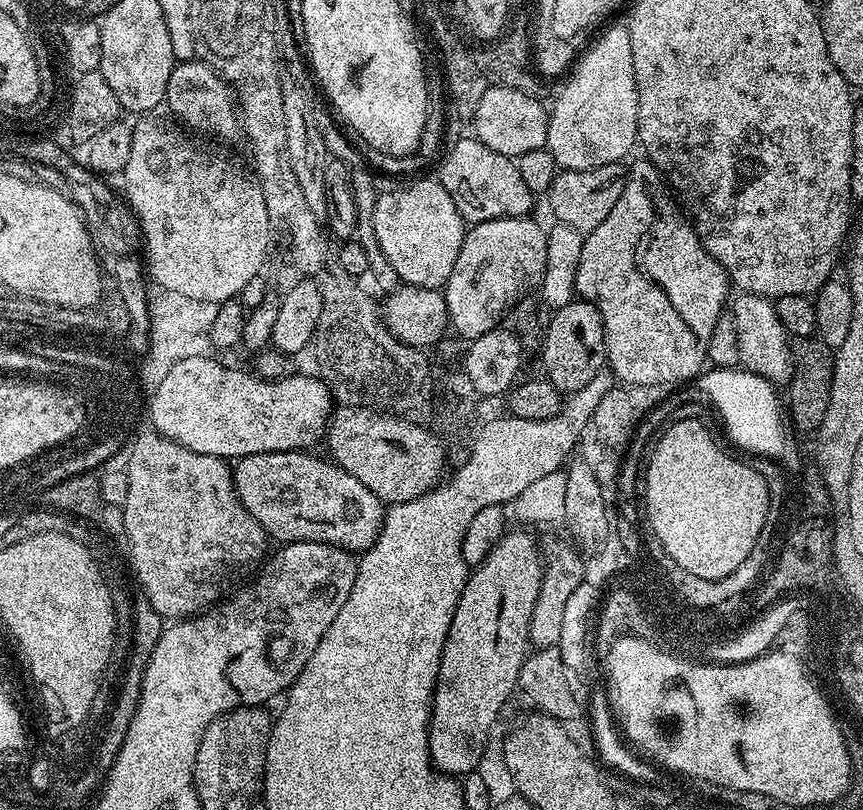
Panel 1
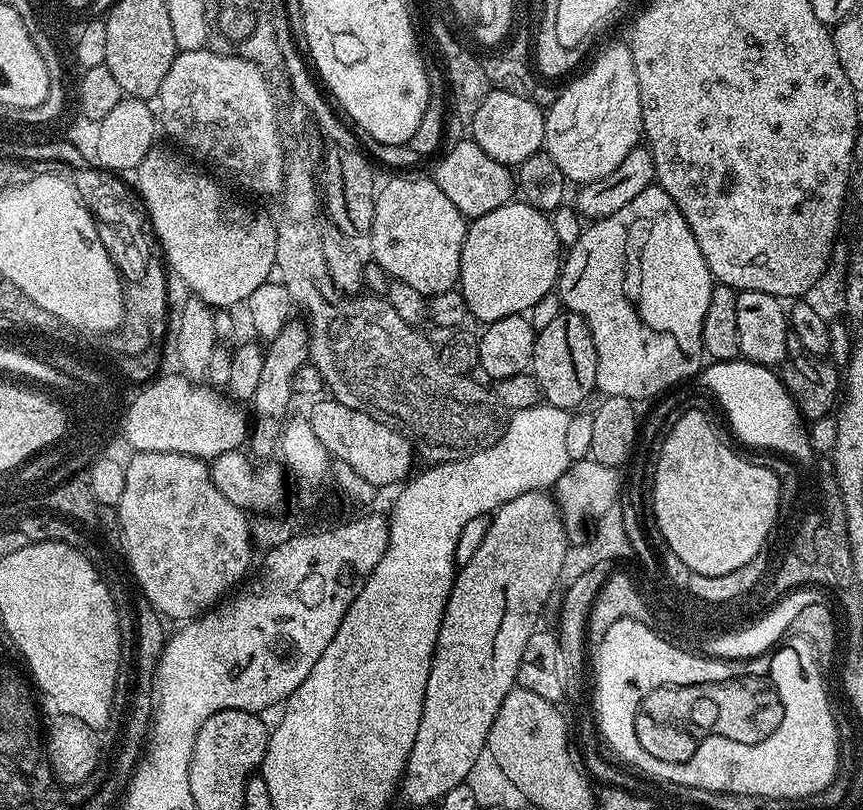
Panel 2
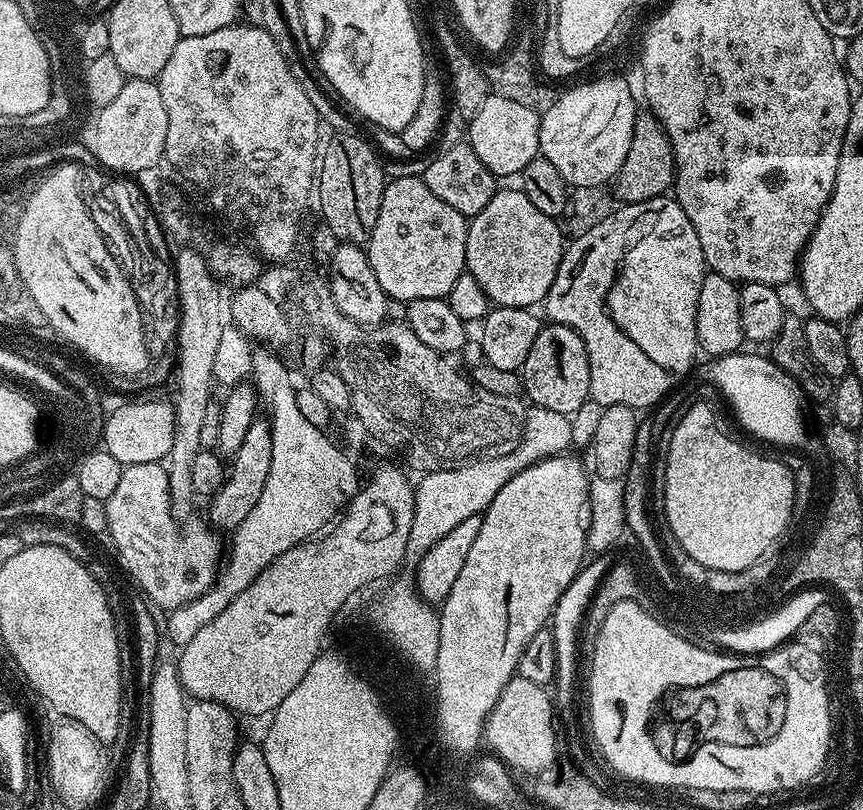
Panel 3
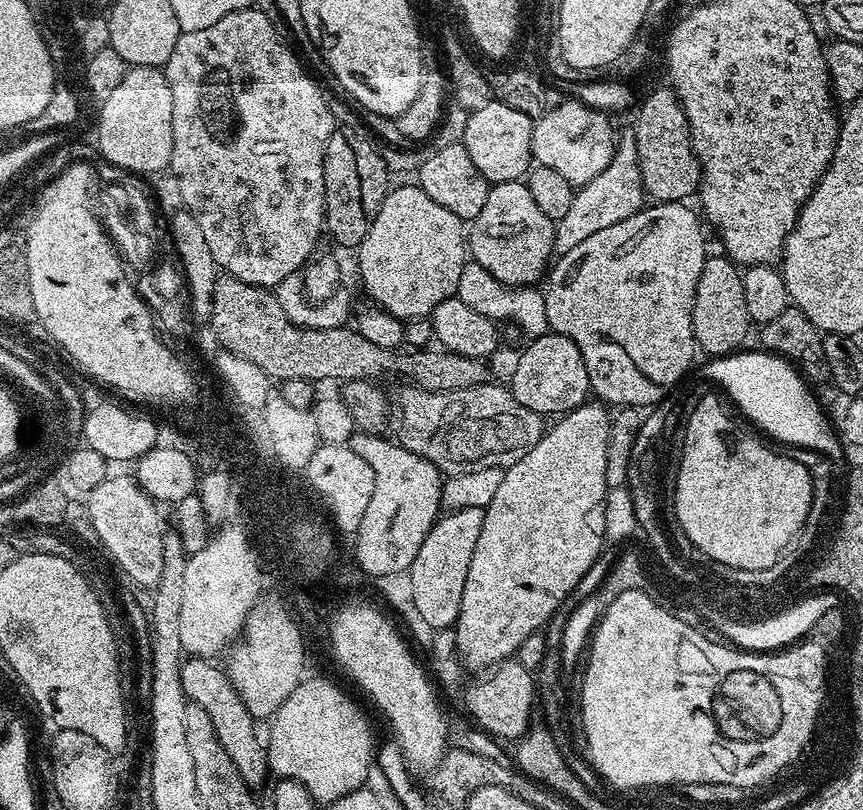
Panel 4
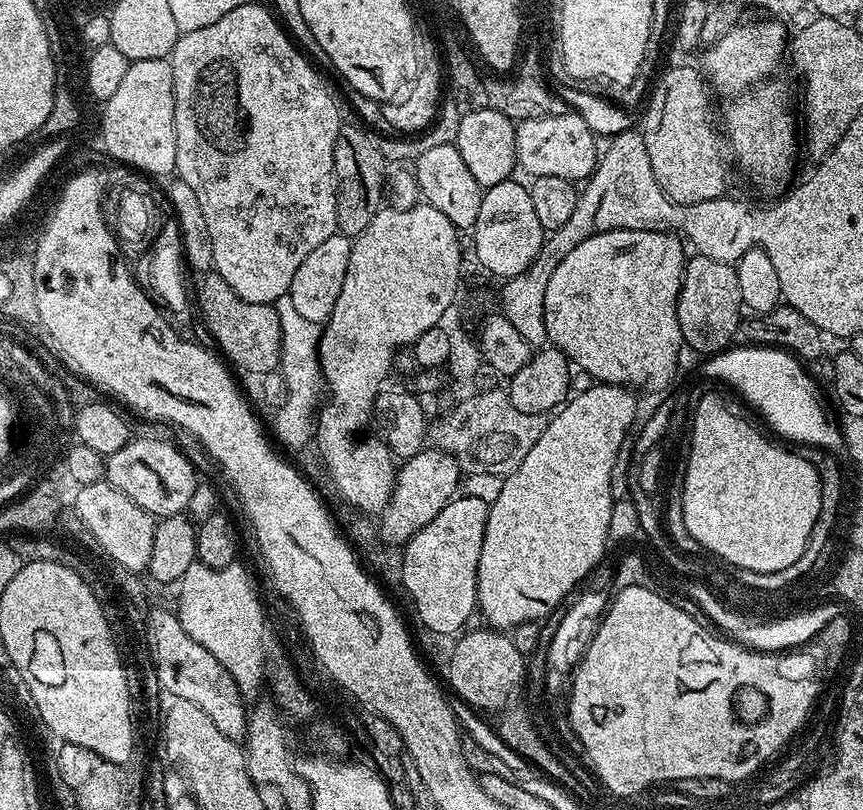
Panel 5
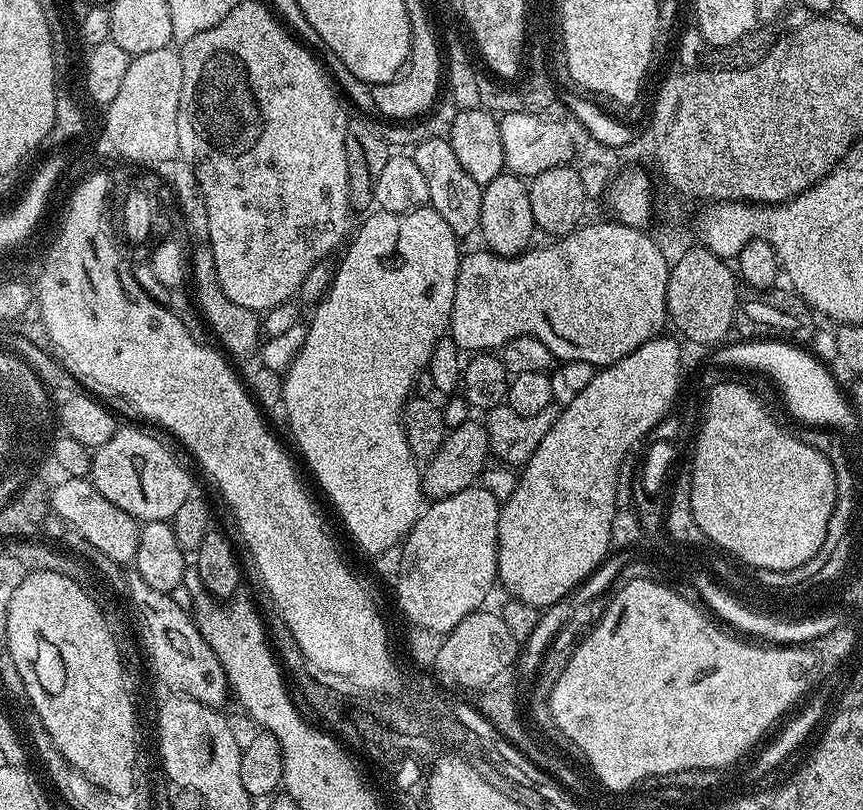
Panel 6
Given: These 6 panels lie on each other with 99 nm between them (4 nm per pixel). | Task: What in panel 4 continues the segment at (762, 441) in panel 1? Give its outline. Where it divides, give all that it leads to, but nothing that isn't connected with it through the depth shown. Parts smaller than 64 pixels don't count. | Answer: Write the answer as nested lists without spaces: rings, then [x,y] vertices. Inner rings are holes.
[[[763,350],[746,351],[709,359],[702,370],[703,376],[718,384],[760,432],[768,428],[772,434],[784,438],[791,448],[815,452],[839,463],[843,452],[831,419],[810,392],[804,377],[783,357]]]

